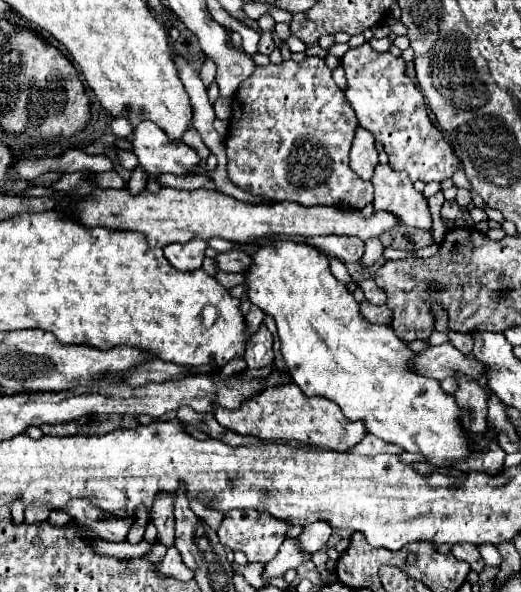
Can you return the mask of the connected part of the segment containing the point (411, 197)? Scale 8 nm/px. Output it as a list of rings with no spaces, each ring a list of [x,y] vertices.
[[[377,164],[373,178],[375,210],[397,214],[399,222],[415,228],[431,228],[431,214],[427,200],[417,192],[403,172],[395,172],[389,164]]]

